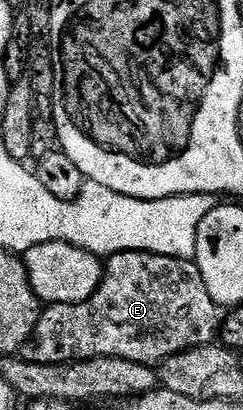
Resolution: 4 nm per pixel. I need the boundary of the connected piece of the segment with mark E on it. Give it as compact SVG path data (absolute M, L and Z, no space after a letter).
M126 250L123 254L112 254L105 259L102 283L90 299L84 300L83 303L47 305L36 324L33 336L23 344L20 356L32 364L64 364L65 362L79 362L80 360L92 360L93 358L119 358L120 360L132 360L136 364L157 367L168 356L176 356L180 352L191 350L197 346L211 345L219 337L219 334L220 307L212 300L212 296L208 296L208 287L204 285L204 276L200 272L197 262L189 258L149 254L146 250Z

